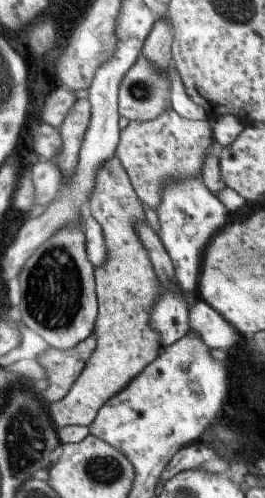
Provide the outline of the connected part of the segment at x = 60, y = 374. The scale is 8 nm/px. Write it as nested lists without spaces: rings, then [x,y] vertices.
[[[96,331],[84,342],[67,350],[48,348],[38,361],[48,369],[48,387],[40,393],[46,404],[63,400],[84,373],[90,357],[97,350]]]

